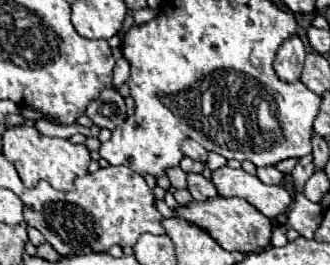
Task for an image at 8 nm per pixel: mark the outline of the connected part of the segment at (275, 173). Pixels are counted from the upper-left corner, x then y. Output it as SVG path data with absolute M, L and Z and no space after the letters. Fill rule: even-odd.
M258 167L258 179L264 181L266 185L280 185L284 181L284 175L276 167Z

